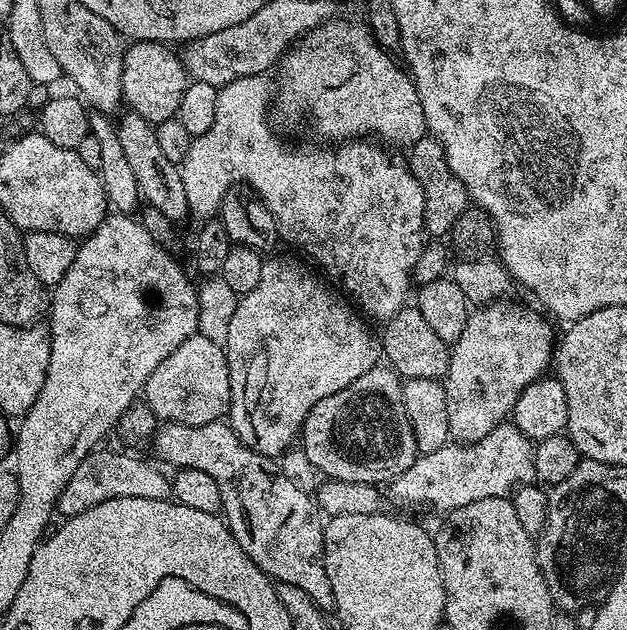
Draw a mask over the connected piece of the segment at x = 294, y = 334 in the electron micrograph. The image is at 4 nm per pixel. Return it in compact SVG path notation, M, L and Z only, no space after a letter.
M279 255L263 261L263 270L259 275L259 282L247 295L240 296L235 314L231 317L230 328L228 329L227 341L223 345L225 355L228 357L228 375L231 377L231 397L229 398L229 409L227 421L233 432L239 437L241 443L247 445L251 450L259 452L269 458L278 458L292 441L298 436L302 424L305 423L306 414L311 411L315 404L329 397L339 389L345 388L351 381L357 380L371 368L378 366L382 356L380 340L371 335L368 327L363 323L364 318L356 311L356 308L347 303L348 298L339 295L316 270L311 271L300 258Z

